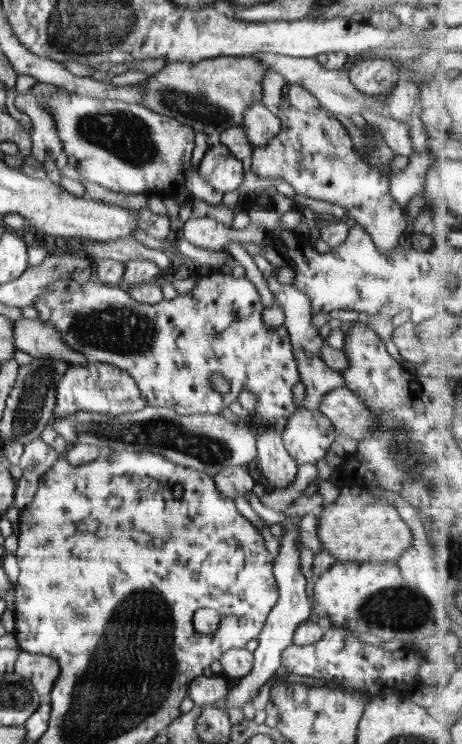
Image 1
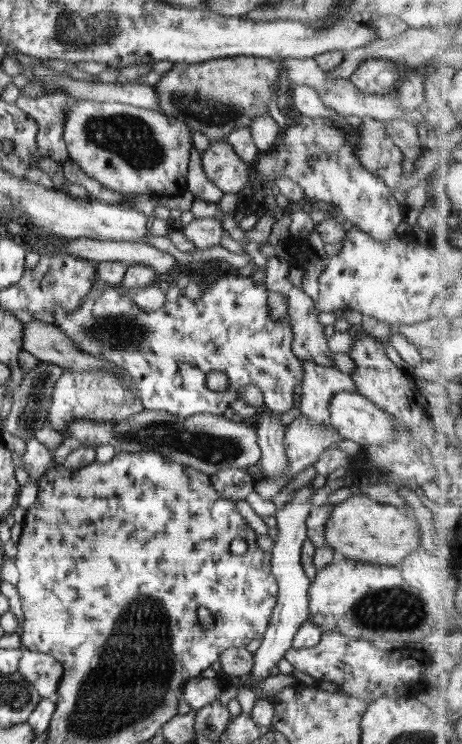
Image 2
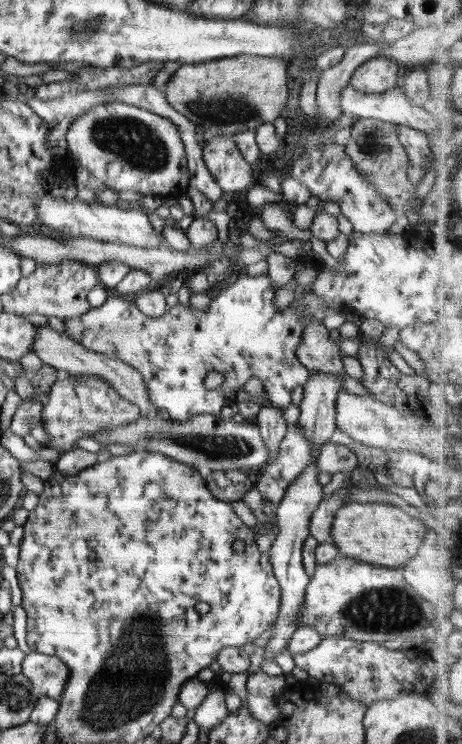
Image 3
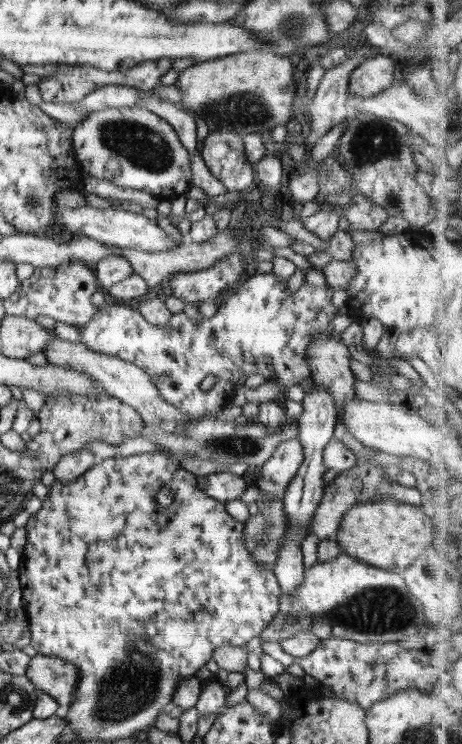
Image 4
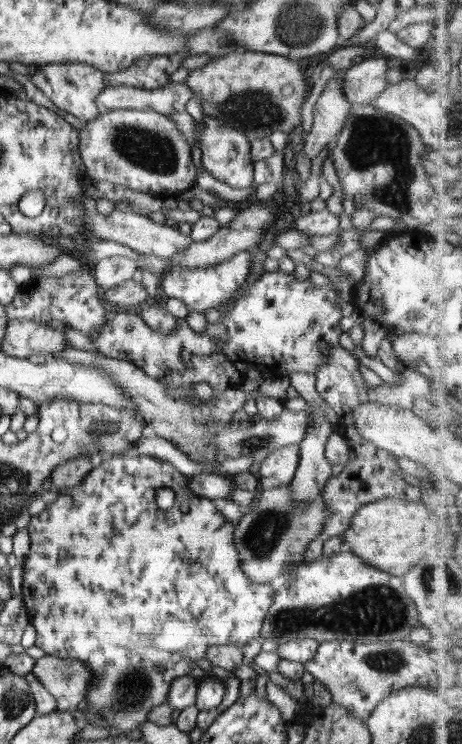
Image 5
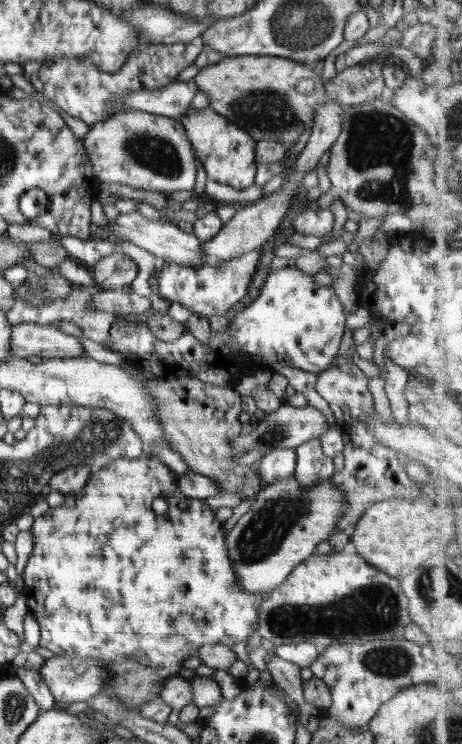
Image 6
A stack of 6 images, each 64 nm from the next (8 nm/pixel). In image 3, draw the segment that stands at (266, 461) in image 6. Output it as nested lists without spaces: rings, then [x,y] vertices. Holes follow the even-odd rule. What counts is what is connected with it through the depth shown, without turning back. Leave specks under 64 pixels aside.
[[[288,424],[286,436],[279,445],[277,458],[265,465],[255,488],[260,491],[264,500],[277,505],[283,500],[290,484],[311,462],[313,446],[306,438],[298,424]]]

